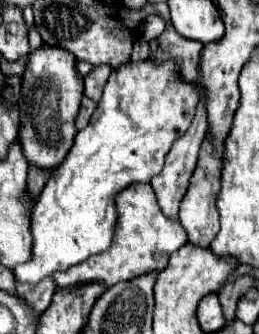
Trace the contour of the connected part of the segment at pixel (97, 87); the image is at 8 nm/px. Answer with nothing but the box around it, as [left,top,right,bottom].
[85,66,111,100]

